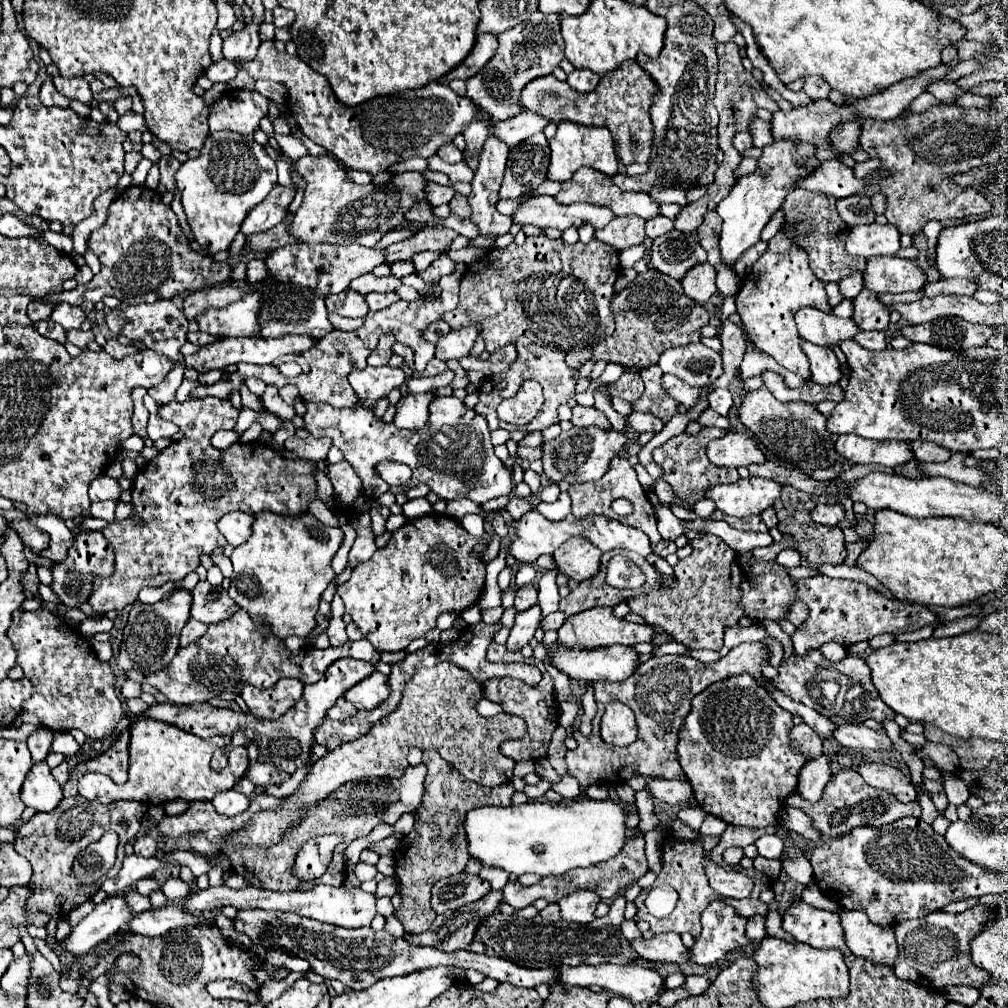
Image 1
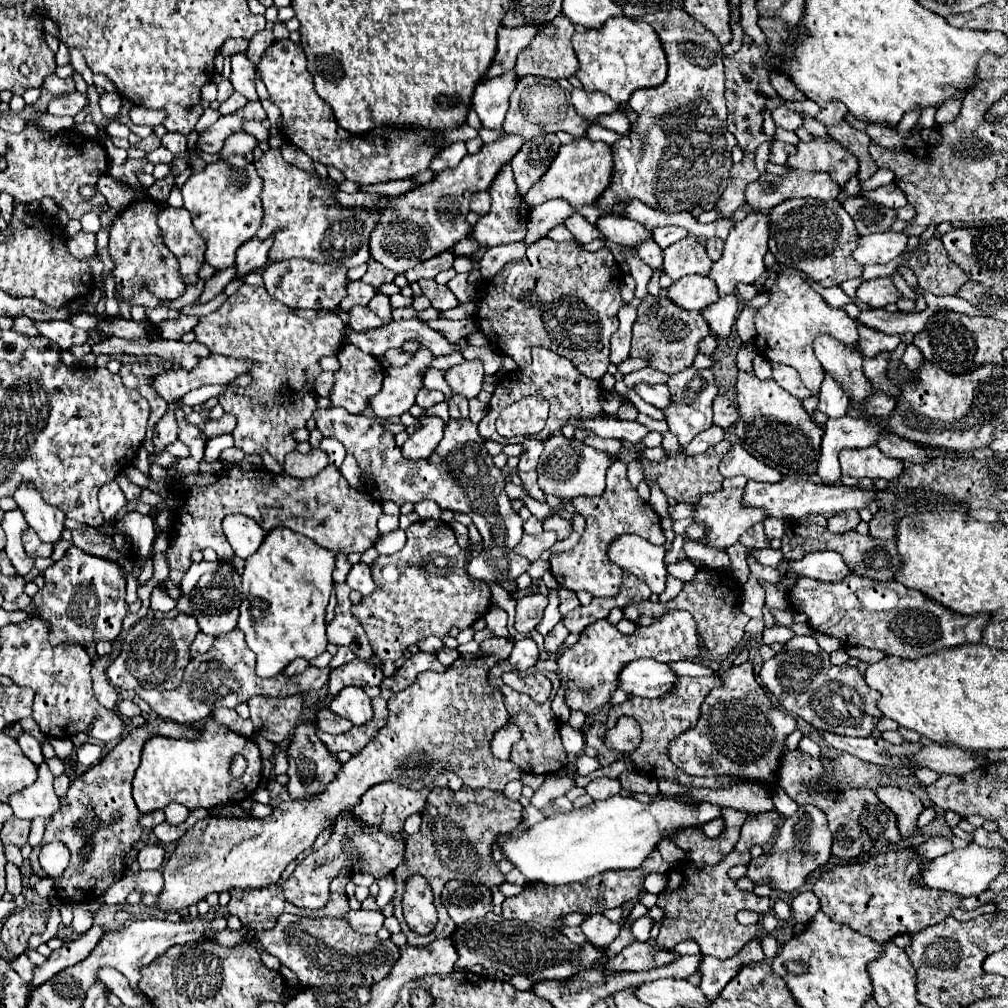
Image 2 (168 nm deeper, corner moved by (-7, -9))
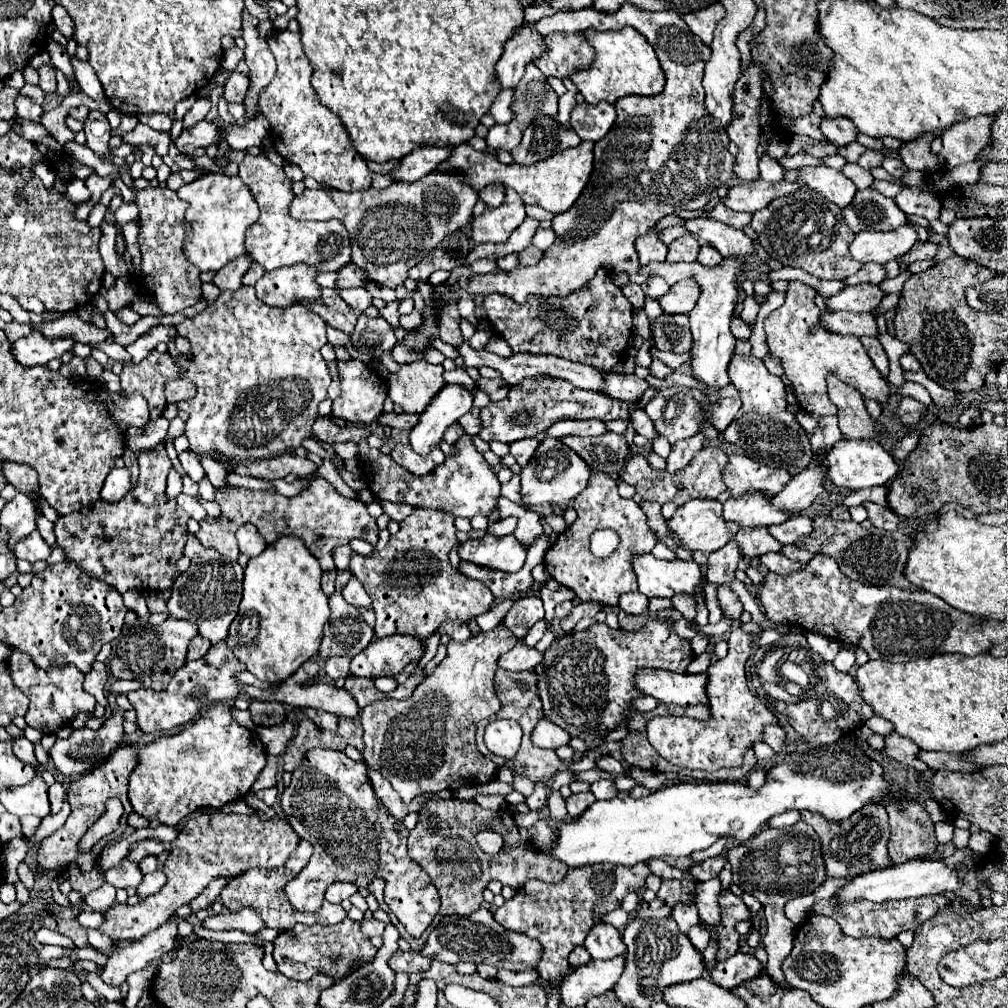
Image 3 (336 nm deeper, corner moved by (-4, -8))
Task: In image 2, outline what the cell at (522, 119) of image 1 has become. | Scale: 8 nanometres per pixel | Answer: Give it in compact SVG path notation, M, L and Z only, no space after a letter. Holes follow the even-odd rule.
M503 134L497 142L485 144L475 156L467 154L457 168L439 172L433 182L391 198L389 208L375 208L381 212L381 220L371 234L371 258L397 274L403 274L419 262L453 248L455 242L471 232L471 226L465 222L469 198L479 190L487 190L499 168L511 162L523 144L523 138L517 134Z

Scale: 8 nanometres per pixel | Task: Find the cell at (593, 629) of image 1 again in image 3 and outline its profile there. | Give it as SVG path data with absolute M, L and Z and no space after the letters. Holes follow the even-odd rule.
M648 621L638 633L628 633L622 629L610 629L606 623L594 623L592 627L566 637L556 637L552 645L544 651L544 659L536 665L534 673L538 677L538 695L542 701L544 717L558 727L562 727L570 737L578 737L596 747L612 729L626 723L634 711L632 701L642 697L634 685L634 675L638 669L668 669L674 673L686 673L686 667L694 659L690 641L680 639L668 621Z

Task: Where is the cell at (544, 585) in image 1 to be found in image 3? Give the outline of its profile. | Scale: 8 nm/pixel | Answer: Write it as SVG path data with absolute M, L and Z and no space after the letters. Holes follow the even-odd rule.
M544 619L542 621L538 621L530 631L528 631L528 635L522 639L524 641L524 645L528 645L528 647L534 647L540 639L542 639L542 635L544 635L544 631L546 631L546 623L544 623Z

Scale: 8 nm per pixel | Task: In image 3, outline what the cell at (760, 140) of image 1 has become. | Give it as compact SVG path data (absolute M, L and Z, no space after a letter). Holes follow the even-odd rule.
M800 151L798 155L794 157L782 157L780 159L780 165L784 169L802 169L802 167L810 167L810 165L824 165L822 159L816 159L816 157L810 157L808 153Z

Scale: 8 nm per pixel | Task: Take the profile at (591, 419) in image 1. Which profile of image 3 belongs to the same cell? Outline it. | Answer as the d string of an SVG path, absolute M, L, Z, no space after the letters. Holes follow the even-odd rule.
M610 431L596 437L560 437L560 441L576 451L594 473L620 473L630 457L624 435Z

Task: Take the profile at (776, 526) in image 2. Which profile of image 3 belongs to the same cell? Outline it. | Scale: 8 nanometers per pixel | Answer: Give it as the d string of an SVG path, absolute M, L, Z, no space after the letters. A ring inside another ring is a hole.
M794 515L788 521L770 527L770 533L782 543L782 545L796 545L806 535L812 533L812 519L806 515Z

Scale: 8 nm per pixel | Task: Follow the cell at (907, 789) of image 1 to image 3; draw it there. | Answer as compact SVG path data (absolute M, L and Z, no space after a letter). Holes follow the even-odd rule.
M906 799L902 805L902 801L894 801L894 805L886 805L886 811L892 829L888 853L896 865L934 855L938 847L934 823L920 803Z

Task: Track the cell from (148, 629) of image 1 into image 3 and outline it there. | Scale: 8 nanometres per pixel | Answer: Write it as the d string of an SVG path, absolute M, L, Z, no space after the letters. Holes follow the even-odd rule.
M174 617L166 619L156 627L152 627L146 621L136 623L124 629L124 633L116 639L114 653L110 659L110 671L116 679L136 679L142 681L148 689L162 691L170 683L174 671L184 665L188 643L194 639L196 633L196 625Z

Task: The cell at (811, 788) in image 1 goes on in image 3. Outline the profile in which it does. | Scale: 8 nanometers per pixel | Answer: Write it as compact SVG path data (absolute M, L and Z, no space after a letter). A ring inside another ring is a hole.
M802 819L794 827L784 827L784 829L764 829L752 839L732 847L726 855L730 867L732 867L732 881L738 885L744 893L754 895L766 913L766 933L762 937L762 945L768 953L768 963L764 967L764 973L776 981L776 985L790 989L784 981L784 973L780 971L780 963L788 953L792 951L792 941L794 941L794 923L784 915L784 905L786 901L798 897L798 895L808 895L818 889L824 879L826 879L826 869L822 861L822 851L820 851L820 841L816 831L806 825Z

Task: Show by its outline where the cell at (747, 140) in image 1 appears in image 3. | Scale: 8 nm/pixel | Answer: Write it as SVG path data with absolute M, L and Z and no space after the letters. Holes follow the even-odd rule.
M764 155L760 161L760 179L770 181L770 183L782 181L784 179L784 167L776 159L770 159L768 155Z

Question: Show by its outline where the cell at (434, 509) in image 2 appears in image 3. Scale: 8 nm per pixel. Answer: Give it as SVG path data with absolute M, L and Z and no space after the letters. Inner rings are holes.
M374 497L374 501L380 503L380 505L382 505L382 511L384 511L392 521L396 521L396 523L400 523L406 515L410 515L410 513L414 511L414 507L412 507L412 505L406 505L406 503L390 503L390 501L382 501L382 499L378 499L378 497Z

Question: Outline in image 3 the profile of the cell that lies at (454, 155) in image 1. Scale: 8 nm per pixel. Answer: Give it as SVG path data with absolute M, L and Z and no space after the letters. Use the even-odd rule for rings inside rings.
M420 147L400 159L400 167L390 173L394 181L418 181L420 177L432 173L454 147Z

